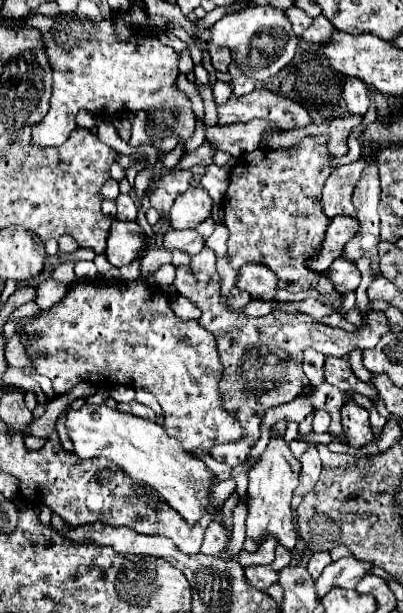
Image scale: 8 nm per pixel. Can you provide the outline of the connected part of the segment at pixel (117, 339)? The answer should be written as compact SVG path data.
M96 283L70 285L66 297L52 309L44 309L40 317L18 319L24 323L18 333L28 339L28 345L24 345L24 349L32 369L40 375L46 375L58 395L68 393L78 383L90 383L98 389L126 385L150 391L164 411L166 433L180 439L186 449L202 449L210 453L214 445L240 441L244 437L244 427L222 407L224 401L218 383L222 379L224 365L220 363L214 335L206 331L198 321L182 321L176 317L166 293L158 291L154 295L158 297L152 297L152 305L148 305L148 321L140 321L144 317L144 297L134 287L122 289L122 285L118 287Z

